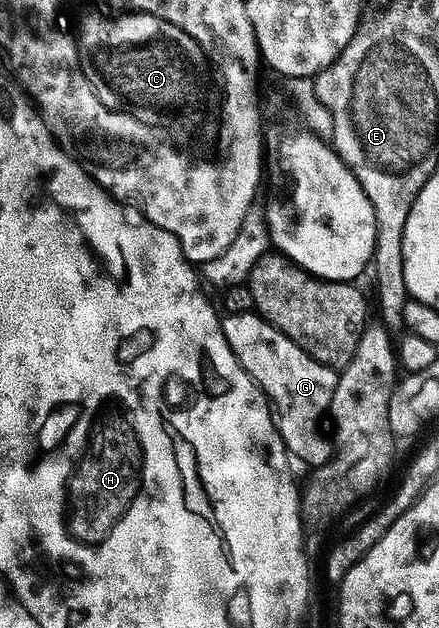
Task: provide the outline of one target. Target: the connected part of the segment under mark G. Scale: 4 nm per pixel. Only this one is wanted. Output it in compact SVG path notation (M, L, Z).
M257 312L227 313L222 318L222 331L224 332L224 340L228 340L236 360L242 365L244 372L248 372L248 376L252 376L254 383L270 399L270 405L276 411L278 431L284 440L287 451L297 461L299 458L300 461L307 462L310 468L326 465L332 458L332 442L327 435L326 438L322 435L322 418L324 422L334 395L334 389L338 383L339 371L333 370L330 366L321 366L312 355L304 352L304 348L297 346L291 338L284 336L284 332L280 332Z

